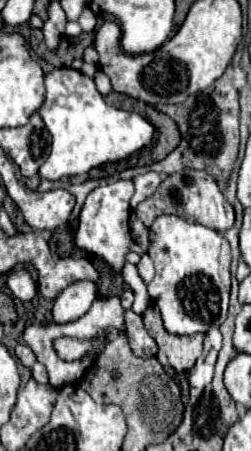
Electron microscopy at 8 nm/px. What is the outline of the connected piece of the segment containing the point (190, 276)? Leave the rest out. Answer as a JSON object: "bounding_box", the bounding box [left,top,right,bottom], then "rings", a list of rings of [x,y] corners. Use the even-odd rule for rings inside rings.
{"bounding_box":[147,215,231,335],"rings":[[[163,215],[157,217],[155,223],[149,229],[149,249],[147,255],[155,263],[155,277],[147,285],[151,301],[159,307],[161,319],[165,329],[171,335],[195,335],[205,333],[209,327],[219,327],[227,317],[229,307],[229,287],[231,287],[231,275],[229,275],[229,243],[227,239],[217,233],[215,229],[209,229],[199,223],[187,223],[185,219],[177,215]]]}

